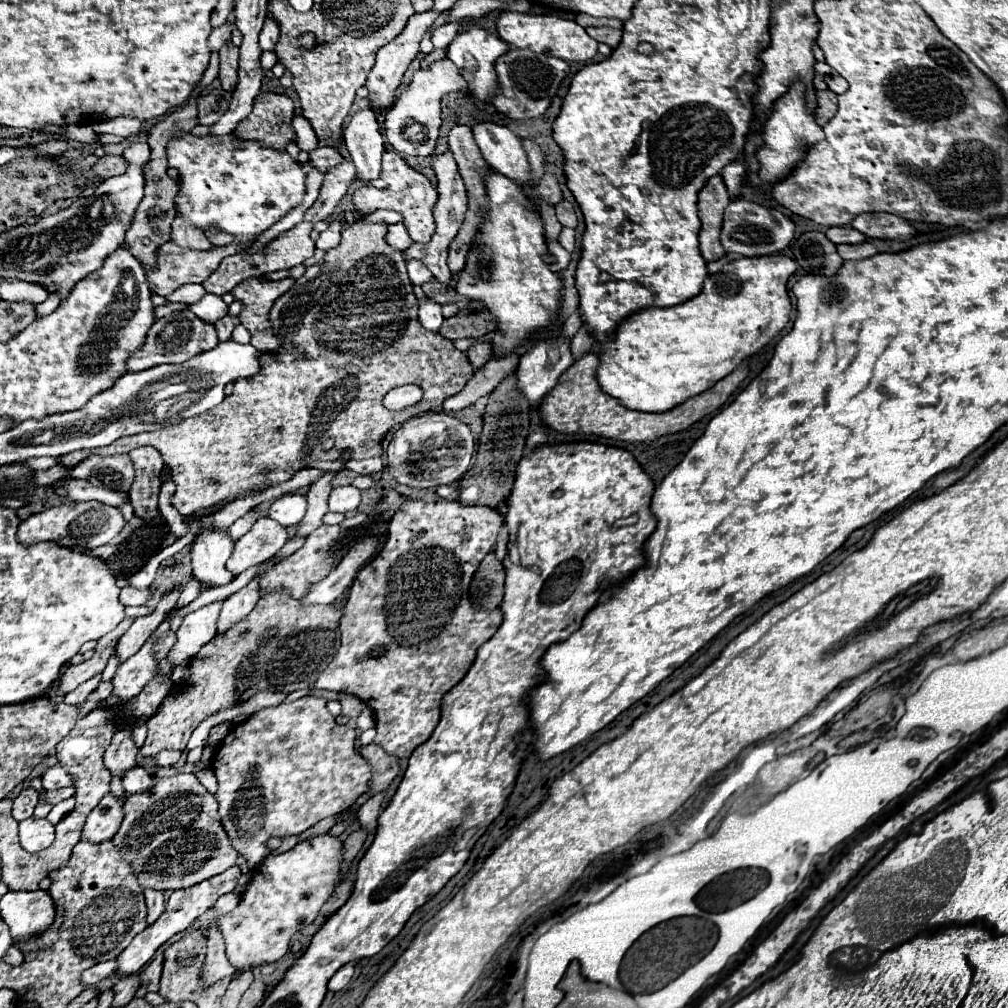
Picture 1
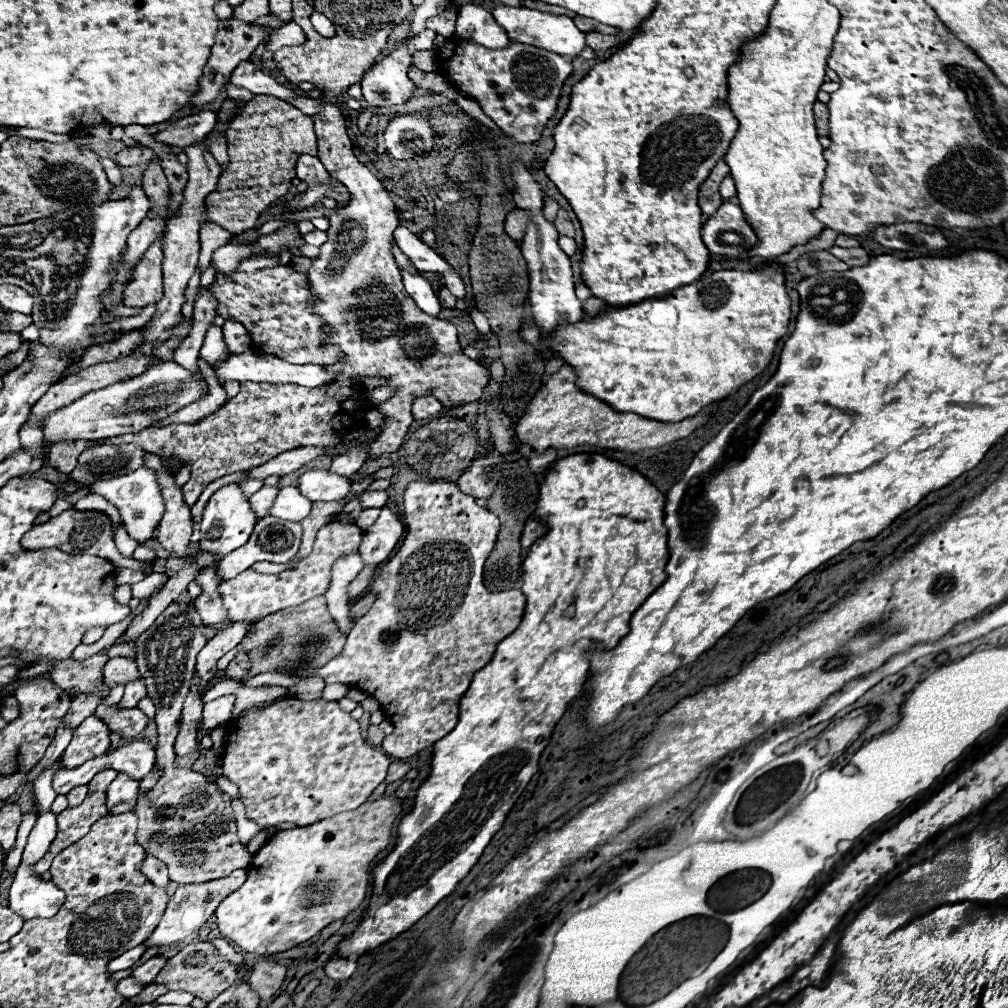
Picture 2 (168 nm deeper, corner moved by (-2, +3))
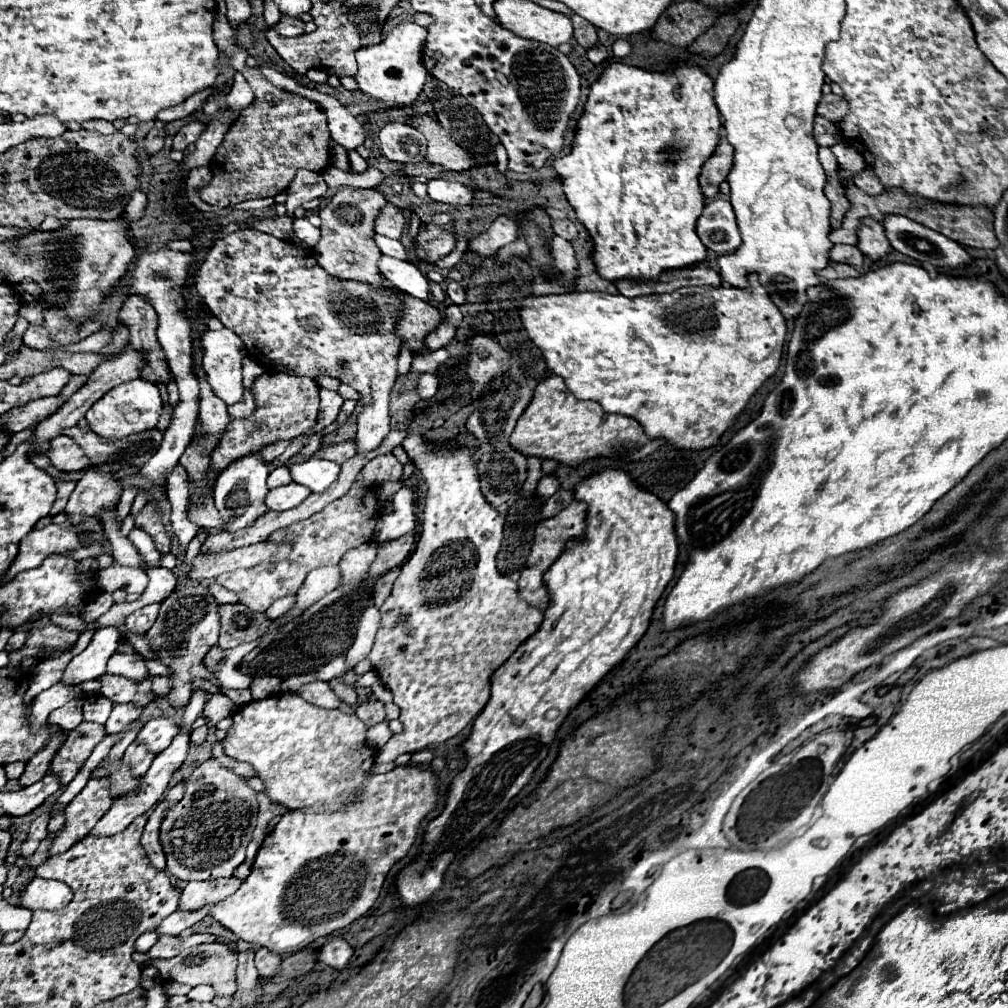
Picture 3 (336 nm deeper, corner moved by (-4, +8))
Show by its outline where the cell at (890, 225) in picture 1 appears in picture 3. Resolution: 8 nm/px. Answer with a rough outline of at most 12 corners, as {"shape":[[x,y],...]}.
{"shape":[[887,215],[891,247],[933,267],[971,261],[953,239],[905,217]]}

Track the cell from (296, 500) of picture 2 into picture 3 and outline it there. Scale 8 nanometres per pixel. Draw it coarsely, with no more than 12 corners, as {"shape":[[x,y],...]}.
{"shape":[[291,481],[267,493],[267,507],[285,511],[301,505],[311,491]]}

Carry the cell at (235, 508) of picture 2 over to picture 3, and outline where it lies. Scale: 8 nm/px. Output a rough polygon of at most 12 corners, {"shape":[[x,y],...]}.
{"shape":[[233,461],[215,481],[223,531],[237,533],[267,511],[267,463]]}

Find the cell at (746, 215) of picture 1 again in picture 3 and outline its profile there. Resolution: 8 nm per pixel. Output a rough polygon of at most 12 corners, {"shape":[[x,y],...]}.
{"shape":[[707,201],[697,235],[715,253],[741,245],[731,203]]}

